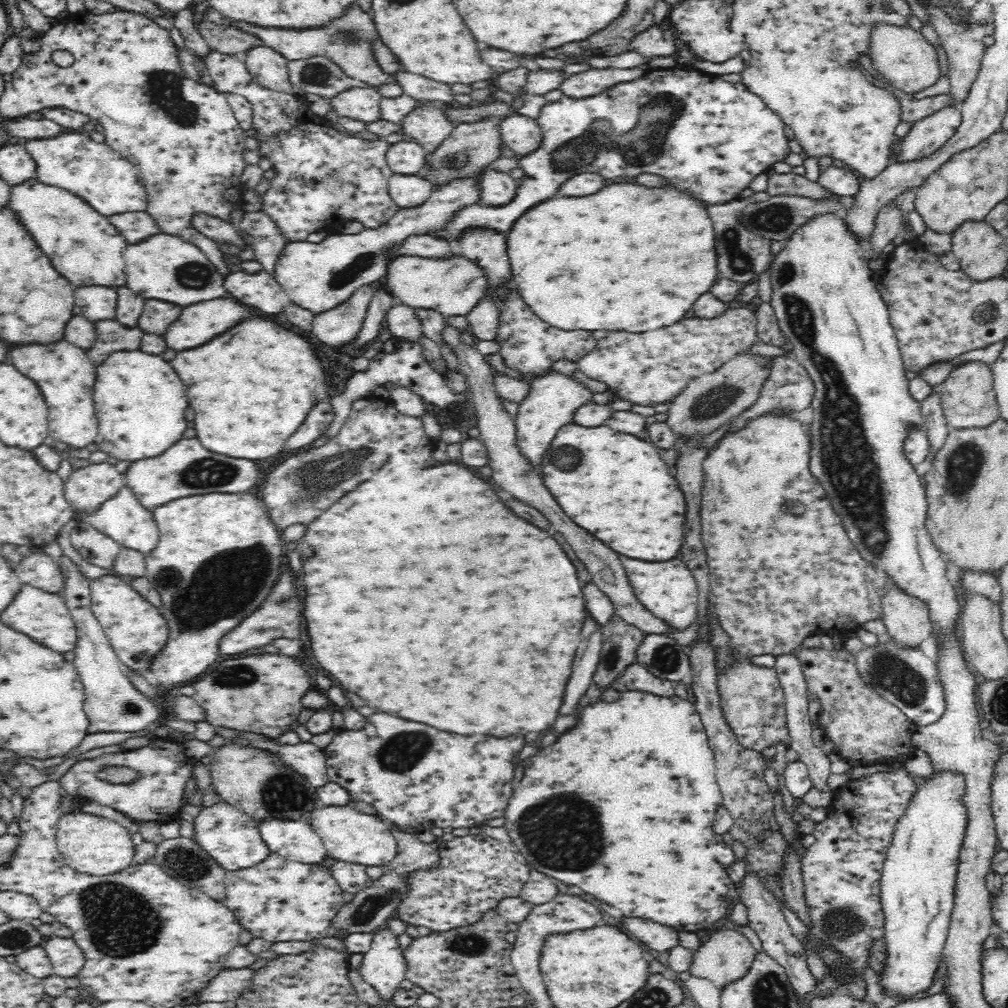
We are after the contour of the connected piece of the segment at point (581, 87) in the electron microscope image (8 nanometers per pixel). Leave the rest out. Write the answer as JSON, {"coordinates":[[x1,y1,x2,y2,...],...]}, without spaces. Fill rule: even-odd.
{"coordinates":[[649,63,629,70,628,68,626,70,624,68,590,69,569,76,560,89,564,95,570,98,590,98,602,94,607,88,620,82,630,82,630,80,642,78,649,70,652,70]]}

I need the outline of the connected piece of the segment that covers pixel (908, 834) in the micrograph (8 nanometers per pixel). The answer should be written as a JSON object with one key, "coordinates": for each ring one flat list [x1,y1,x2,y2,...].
{"coordinates":[[932,774,920,785,904,816,894,830,894,842,886,854,880,885,880,907,884,915,886,962,878,975,878,986,884,996,897,1002,908,1002,908,996,926,994,945,961,943,946,947,939,955,898,955,874,959,846,965,831,965,814,959,798,963,794,963,778,959,774]]}

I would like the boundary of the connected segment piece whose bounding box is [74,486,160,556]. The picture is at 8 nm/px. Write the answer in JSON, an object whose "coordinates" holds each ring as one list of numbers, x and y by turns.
{"coordinates":[[126,486,120,489,113,497,102,502,100,506,97,506,97,509,90,511,76,510,74,519,77,523,84,522,86,525,91,526,95,532,111,538,121,548,134,550,144,556,155,550,159,544,160,533,153,517,153,511,142,508,131,494,131,490]]}

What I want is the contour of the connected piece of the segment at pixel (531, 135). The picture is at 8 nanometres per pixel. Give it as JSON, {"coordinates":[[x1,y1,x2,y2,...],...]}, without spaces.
{"coordinates":[[518,112,499,120,497,124,502,145,514,150,515,154,525,155,533,151,539,143,542,134,539,134,537,121]]}

